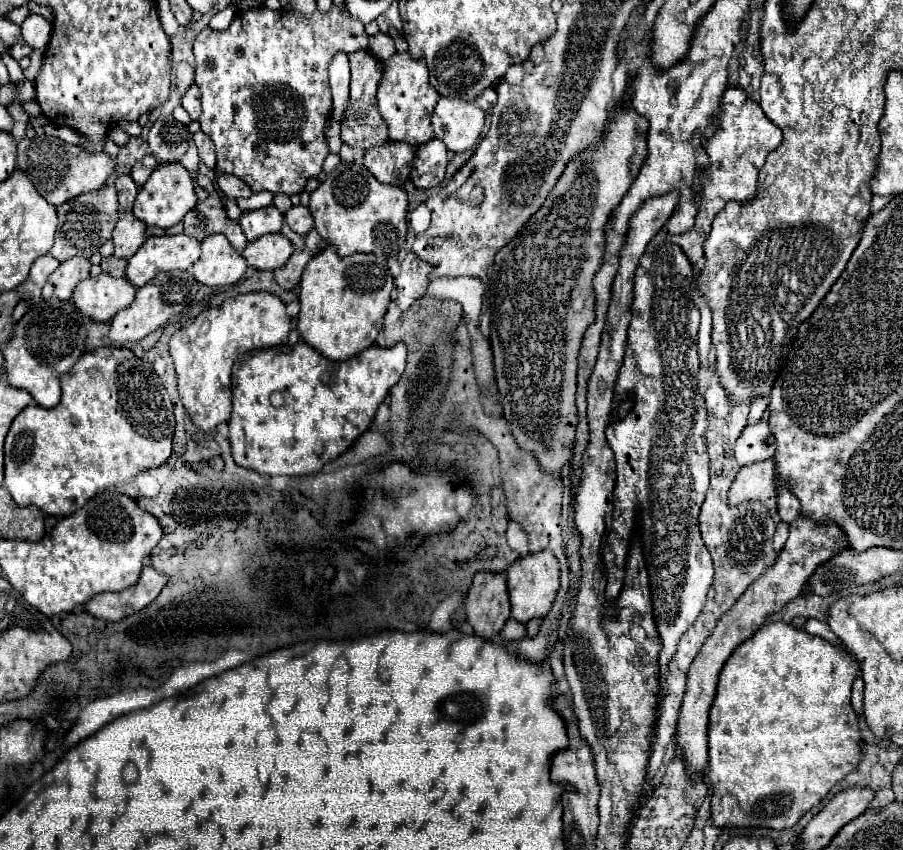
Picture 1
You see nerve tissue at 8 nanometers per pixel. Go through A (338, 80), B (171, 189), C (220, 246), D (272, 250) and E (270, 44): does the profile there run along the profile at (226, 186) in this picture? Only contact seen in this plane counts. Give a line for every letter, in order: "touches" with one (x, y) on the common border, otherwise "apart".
A: apart
B: apart
C: apart
D: apart
E: touches (237, 177)

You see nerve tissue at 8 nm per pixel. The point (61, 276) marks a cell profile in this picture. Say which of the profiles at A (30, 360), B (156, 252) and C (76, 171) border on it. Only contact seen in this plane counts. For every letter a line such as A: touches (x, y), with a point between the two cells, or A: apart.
A: touches (61, 299)
B: apart
C: apart

